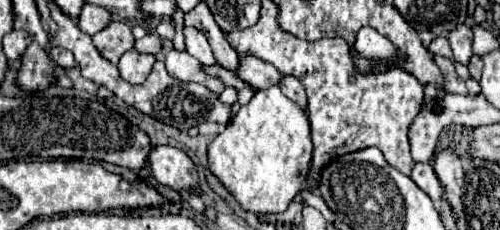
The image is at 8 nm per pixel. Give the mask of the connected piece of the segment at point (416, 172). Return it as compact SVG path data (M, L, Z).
M417 163L411 173L411 179L417 183L419 189L423 189L431 197L431 201L437 203L441 199L443 187L439 185L439 179L435 177L435 171L429 163Z

